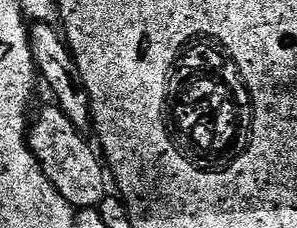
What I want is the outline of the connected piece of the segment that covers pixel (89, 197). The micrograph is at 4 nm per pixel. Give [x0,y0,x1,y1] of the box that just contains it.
[28,106,110,210]

